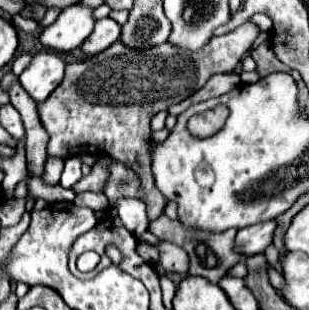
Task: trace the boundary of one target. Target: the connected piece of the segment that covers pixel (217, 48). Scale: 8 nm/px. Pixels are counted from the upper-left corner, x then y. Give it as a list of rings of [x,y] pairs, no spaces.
[[[246,20],[236,30],[212,38],[196,52],[178,48],[172,42],[136,50],[118,40],[96,56],[68,64],[66,76],[56,92],[52,92],[48,100],[36,104],[40,122],[50,136],[46,148],[48,158],[64,160],[72,154],[96,156],[102,152],[108,156],[120,156],[120,160],[136,168],[144,188],[148,218],[154,220],[164,212],[168,198],[156,188],[152,176],[152,116],[200,90],[210,76],[234,72],[258,36],[260,28]]]

